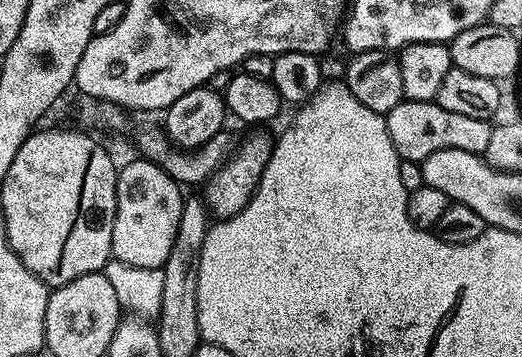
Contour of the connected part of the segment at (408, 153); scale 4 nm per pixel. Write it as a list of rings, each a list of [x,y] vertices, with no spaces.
[[[406,99],[398,103],[396,109],[392,109],[385,116],[388,137],[392,137],[392,145],[401,160],[421,164],[422,160],[432,157],[432,153],[440,153],[440,149],[464,149],[473,155],[482,155],[488,149],[491,124],[487,120],[464,117],[464,113],[452,113],[449,109],[441,107],[436,101],[425,103],[424,101]]]

